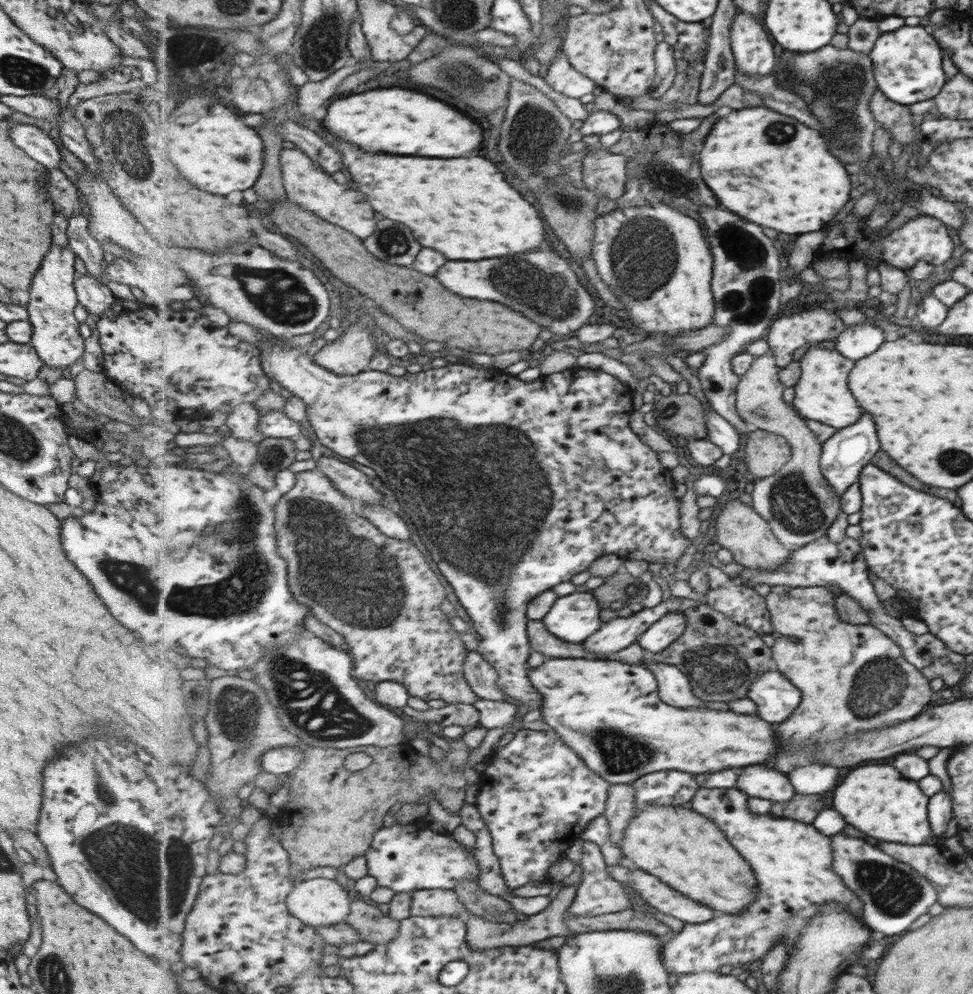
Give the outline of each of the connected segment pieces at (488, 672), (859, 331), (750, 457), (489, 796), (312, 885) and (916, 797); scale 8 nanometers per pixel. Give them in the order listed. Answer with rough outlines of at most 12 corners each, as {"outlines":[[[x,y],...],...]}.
{"outlines":[[[478,650],[467,651],[464,673],[479,697],[508,700],[497,670]],[[868,322],[843,328],[835,351],[859,360],[879,348],[883,331]],[[752,429],[748,476],[766,480],[792,460],[785,436]],[[521,729],[473,805],[507,886],[548,879],[611,782]],[[327,878],[300,881],[286,903],[311,927],[346,923],[349,894]],[[893,765],[833,788],[847,824],[883,842],[931,836],[927,796]]]}

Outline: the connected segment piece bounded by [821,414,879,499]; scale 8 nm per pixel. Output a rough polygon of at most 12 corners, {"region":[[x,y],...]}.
{"region":[[869,414],[823,442],[822,473],[839,499],[877,448]]}

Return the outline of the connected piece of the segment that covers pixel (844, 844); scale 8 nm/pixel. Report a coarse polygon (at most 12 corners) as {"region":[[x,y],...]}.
{"region":[[830,836],[834,872],[871,932],[906,931],[937,901],[925,876],[863,840]]}

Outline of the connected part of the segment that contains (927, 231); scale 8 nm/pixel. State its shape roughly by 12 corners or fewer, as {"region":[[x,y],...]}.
{"region":[[917,215],[879,240],[881,262],[902,271],[940,265],[953,242],[942,221]]}

